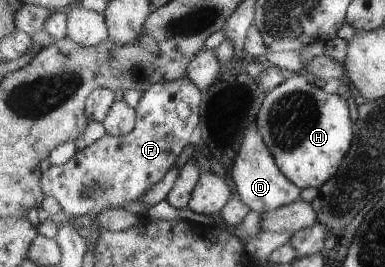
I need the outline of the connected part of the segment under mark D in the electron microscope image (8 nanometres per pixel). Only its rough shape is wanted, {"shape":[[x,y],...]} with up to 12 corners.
{"shape":[[257,120],[247,128],[231,174],[257,213],[300,199]]}

